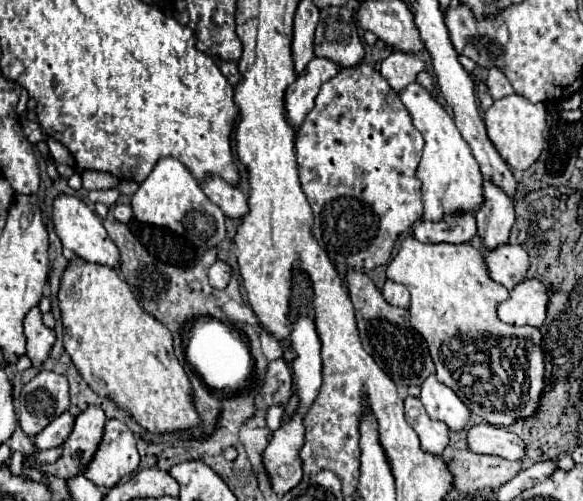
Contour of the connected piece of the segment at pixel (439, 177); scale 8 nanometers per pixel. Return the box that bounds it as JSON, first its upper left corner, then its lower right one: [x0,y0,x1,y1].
[401,83,483,221]

